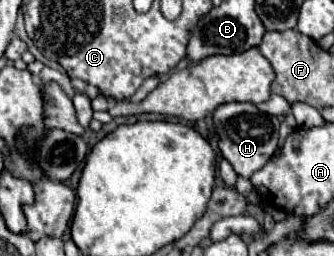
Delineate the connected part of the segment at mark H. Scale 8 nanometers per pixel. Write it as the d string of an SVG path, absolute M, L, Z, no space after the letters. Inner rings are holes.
M224 103L214 111L212 121L220 137L218 147L222 151L222 157L228 159L234 171L242 177L250 177L262 169L278 149L278 117L262 113L254 103Z

